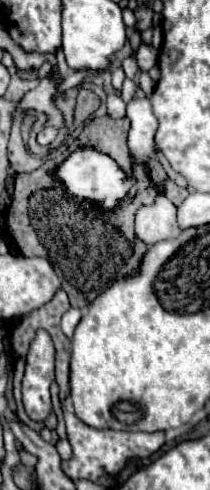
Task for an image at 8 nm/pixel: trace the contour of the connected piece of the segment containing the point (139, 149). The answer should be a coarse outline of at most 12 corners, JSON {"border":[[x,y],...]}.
{"border":[[149,99],[127,105],[131,167],[157,155],[157,119]]}

